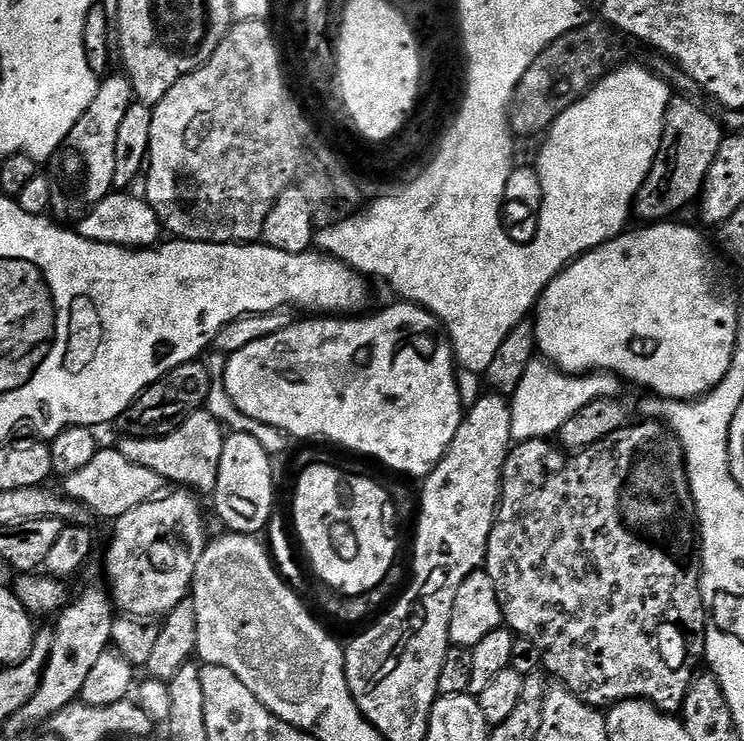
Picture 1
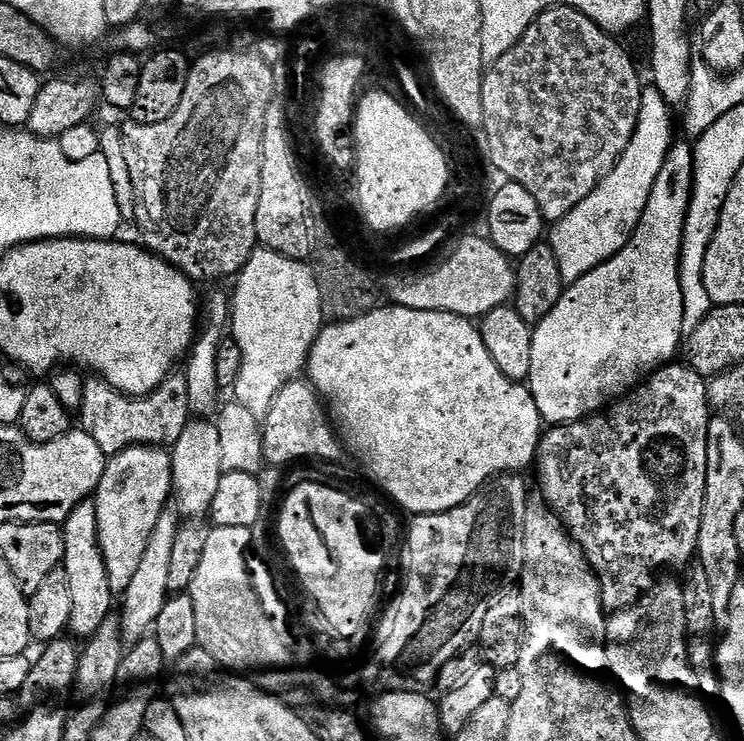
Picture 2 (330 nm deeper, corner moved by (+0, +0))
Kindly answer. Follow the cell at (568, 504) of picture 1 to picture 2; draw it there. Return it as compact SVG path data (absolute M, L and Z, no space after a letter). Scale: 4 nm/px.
M669 362L664 365L663 368L659 368L656 372L652 373L647 380L636 385L631 392L620 397L619 400L608 405L607 408L594 413L593 416L585 416L582 420L575 420L569 424L557 424L549 427L547 431L540 437L540 449L536 452L536 458L534 461L534 472L540 475L540 492L542 495L543 503L547 504L561 520L564 521L564 527L568 529L569 536L575 540L576 544L584 551L584 557L588 559L588 564L592 568L592 573L598 578L600 583L600 601L604 603L605 609L609 613L621 612L623 608L629 608L631 604L636 604L643 598L646 592L649 592L653 586L658 582L658 575L656 572L660 572L663 568L681 568L681 570L687 569L689 565L697 559L696 547L698 546L698 534L700 533L700 527L702 526L702 506L704 505L704 499L706 498L706 462L708 461L708 424L712 421L714 412L708 402L708 380L696 373L692 368L689 368L687 363L684 362Z

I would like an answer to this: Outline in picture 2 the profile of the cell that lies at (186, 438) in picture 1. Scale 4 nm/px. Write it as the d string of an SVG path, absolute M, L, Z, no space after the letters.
M169 374L153 392L147 392L144 396L128 396L101 378L85 379L78 420L84 423L81 424L82 431L90 434L90 438L102 446L105 456L111 458L139 444L176 444L178 434L186 430L191 416L186 378L182 374Z

